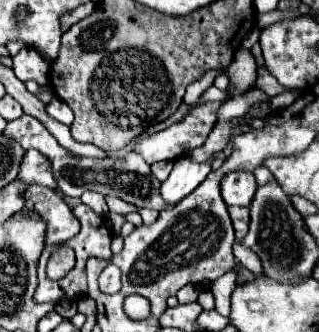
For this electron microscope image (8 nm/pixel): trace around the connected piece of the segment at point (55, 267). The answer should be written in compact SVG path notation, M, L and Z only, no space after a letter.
M60 246L48 260L48 278L62 278L68 270L72 270L76 258L68 246Z

